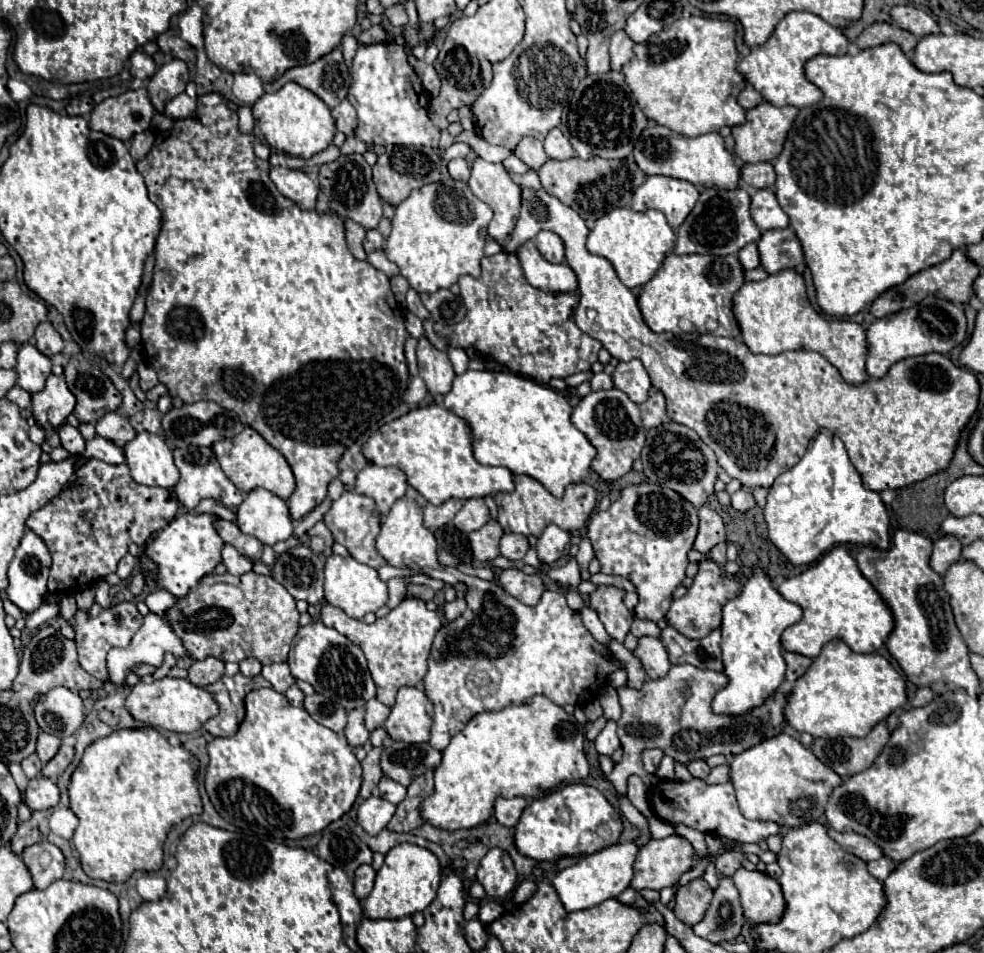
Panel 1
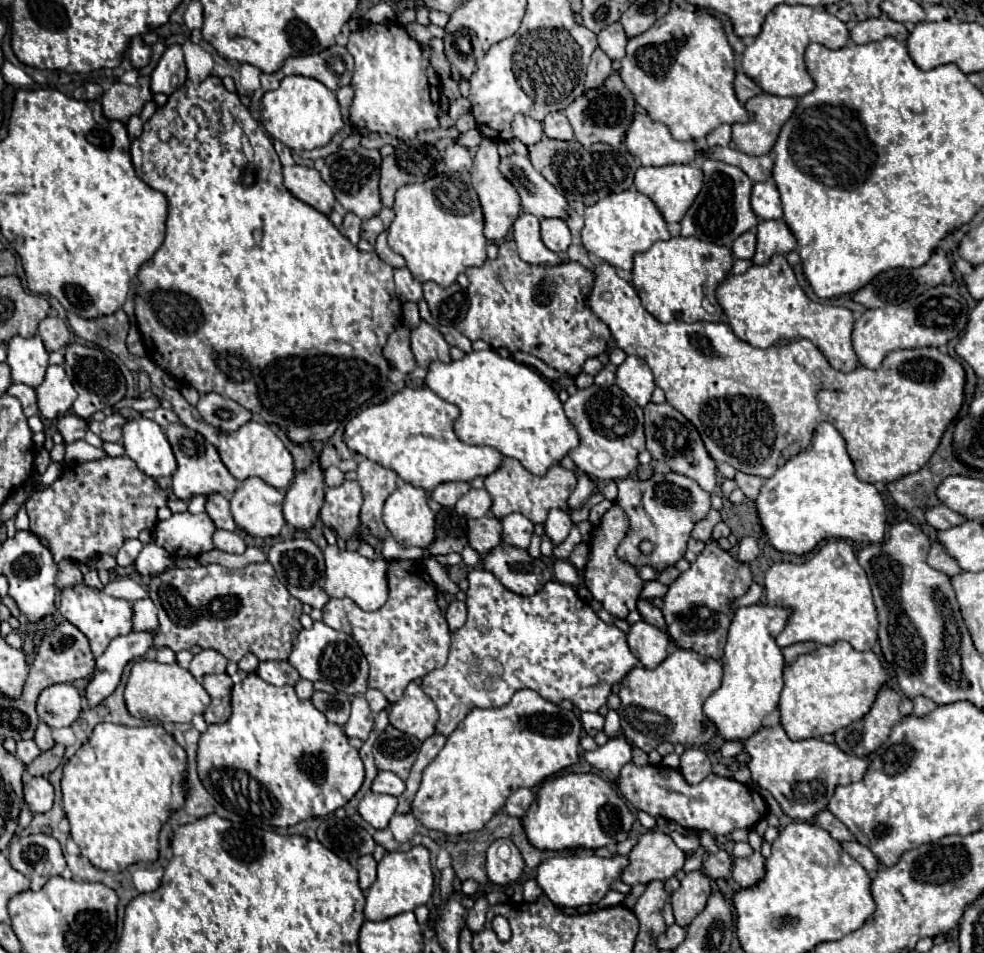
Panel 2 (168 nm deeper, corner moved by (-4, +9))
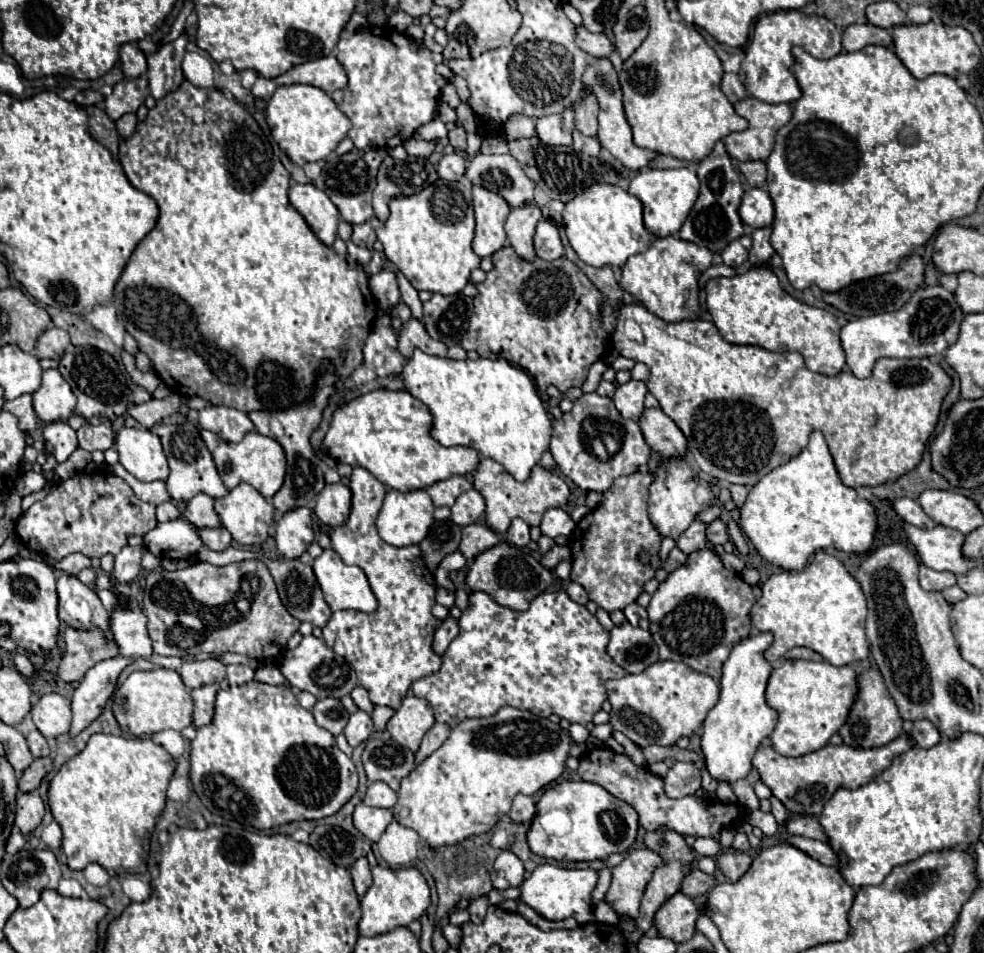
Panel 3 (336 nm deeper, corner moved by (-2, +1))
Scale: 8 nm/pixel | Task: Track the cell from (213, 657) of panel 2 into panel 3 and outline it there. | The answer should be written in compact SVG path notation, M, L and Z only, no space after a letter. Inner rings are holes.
M203 660L203 662L183 662L179 676L183 678L183 684L187 690L215 684L225 678L225 664L219 660Z

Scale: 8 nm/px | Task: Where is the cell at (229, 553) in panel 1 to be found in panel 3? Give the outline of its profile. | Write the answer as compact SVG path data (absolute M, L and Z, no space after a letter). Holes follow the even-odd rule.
M219 526L219 528L199 528L199 538L211 550L225 550L231 544L231 534L223 526Z

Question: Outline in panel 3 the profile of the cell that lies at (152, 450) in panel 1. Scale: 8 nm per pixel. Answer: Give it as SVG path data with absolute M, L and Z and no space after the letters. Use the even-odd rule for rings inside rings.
M123 426L115 436L115 448L119 452L119 462L137 480L167 480L167 458L163 454L159 436L155 436L153 432L145 428Z

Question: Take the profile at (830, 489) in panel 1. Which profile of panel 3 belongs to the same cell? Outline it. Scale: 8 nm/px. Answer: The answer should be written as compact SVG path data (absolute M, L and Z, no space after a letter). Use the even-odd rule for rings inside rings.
M815 430L809 436L809 444L795 458L781 464L779 468L773 468L749 490L749 496L741 506L739 526L767 562L783 570L803 570L809 556L817 550L835 548L841 552L857 552L857 554L867 552L873 542L877 520L875 520L873 506L867 500L861 500L853 488L841 482L833 466L833 458L829 454L827 442L823 434Z

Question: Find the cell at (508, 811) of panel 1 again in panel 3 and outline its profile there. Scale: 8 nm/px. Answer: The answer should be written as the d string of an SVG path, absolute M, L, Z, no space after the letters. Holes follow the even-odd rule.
M517 794L515 800L513 800L509 816L511 816L513 822L523 822L523 824L531 822L533 816L535 816L535 800L531 796Z

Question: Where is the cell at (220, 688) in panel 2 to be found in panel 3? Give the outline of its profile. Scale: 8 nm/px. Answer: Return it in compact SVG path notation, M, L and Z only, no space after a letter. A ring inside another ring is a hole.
M209 684L209 686L201 686L189 692L189 696L193 698L193 726L195 728L201 728L213 720L217 690L219 690L219 684Z

